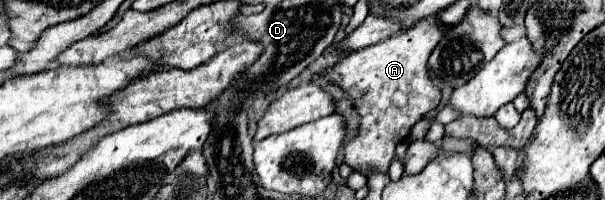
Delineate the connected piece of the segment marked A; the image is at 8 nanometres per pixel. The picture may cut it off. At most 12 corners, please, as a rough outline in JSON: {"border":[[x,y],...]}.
{"border":[[422,19],[314,79],[360,115],[344,161],[388,171],[442,93],[426,63],[444,31]]}

